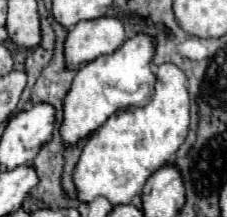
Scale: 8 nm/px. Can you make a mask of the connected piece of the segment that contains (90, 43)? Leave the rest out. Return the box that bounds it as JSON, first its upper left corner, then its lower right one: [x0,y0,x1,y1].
[65,17,125,67]

